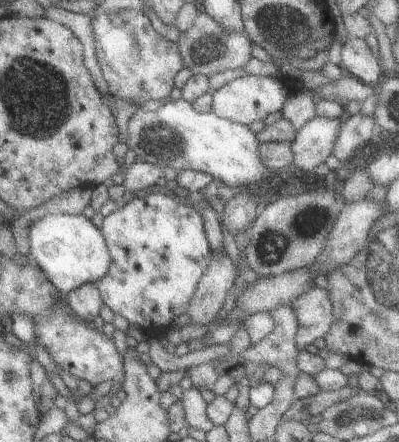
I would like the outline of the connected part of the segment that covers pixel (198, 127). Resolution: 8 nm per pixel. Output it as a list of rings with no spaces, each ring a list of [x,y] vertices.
[[[183,98],[176,100],[166,99],[166,103],[153,111],[144,111],[139,107],[129,116],[126,125],[126,140],[129,150],[136,155],[135,161],[149,162],[163,167],[172,167],[177,171],[197,170],[209,174],[221,184],[231,187],[255,185],[264,181],[272,188],[270,172],[261,161],[258,154],[260,142],[245,124],[232,122],[225,118],[217,117],[213,112],[196,112],[191,104]]]

